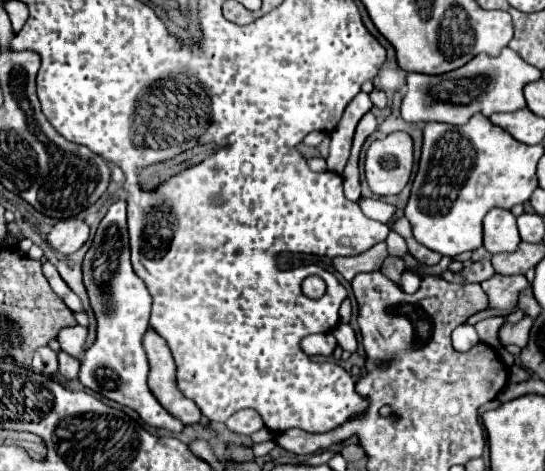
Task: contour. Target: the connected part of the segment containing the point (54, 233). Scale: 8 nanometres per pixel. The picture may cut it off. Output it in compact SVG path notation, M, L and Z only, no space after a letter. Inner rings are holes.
M63 219L47 235L51 247L63 255L75 253L89 239L89 225L81 219Z

